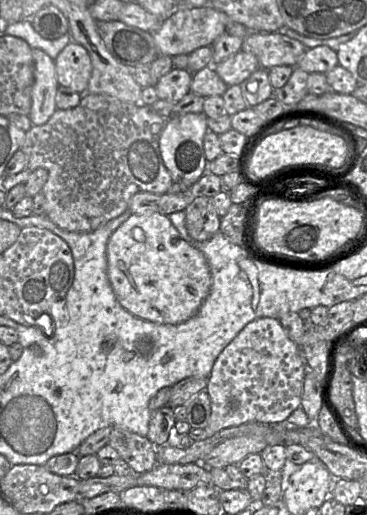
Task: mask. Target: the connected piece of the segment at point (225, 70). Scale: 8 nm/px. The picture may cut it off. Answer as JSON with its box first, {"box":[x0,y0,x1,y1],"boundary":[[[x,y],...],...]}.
{"box":[214,50,260,86],"boundary":[[[240,50],[214,65],[216,73],[228,86],[240,85],[259,68],[260,64],[257,57],[245,50]]]}

